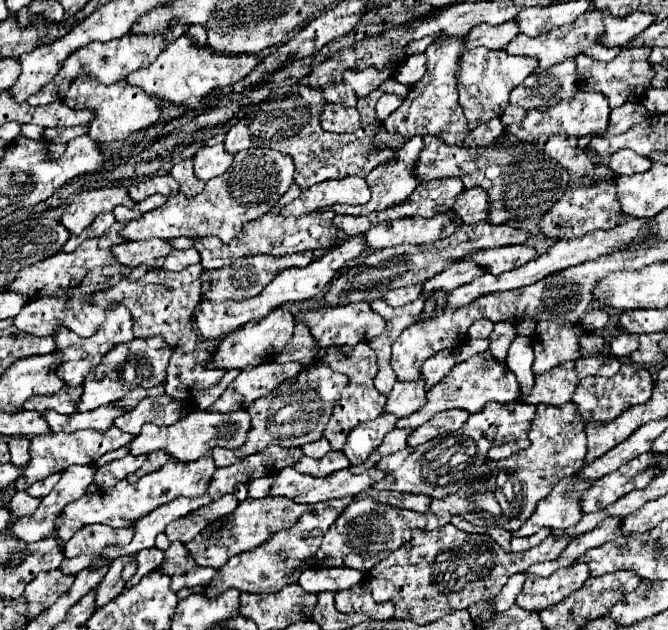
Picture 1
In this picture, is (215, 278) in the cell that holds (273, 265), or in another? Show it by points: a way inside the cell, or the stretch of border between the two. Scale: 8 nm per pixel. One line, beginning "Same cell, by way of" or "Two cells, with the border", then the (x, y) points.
Same cell, by way of (232, 271)

